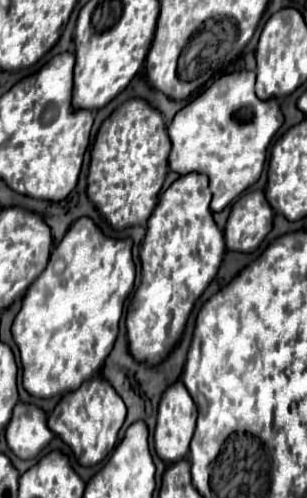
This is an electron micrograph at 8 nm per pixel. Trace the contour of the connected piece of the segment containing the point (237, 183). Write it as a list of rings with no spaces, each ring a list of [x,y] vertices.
[[[253,71],[223,75],[171,121],[169,137],[173,149],[169,155],[169,167],[179,175],[207,175],[213,193],[211,211],[223,211],[247,187],[257,183],[267,159],[267,147],[281,125],[283,113],[279,103],[275,99],[261,101],[255,95]]]

